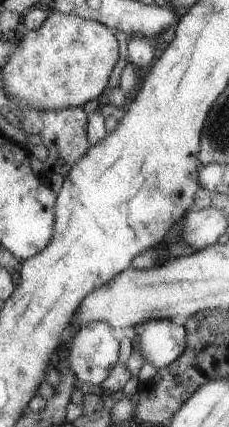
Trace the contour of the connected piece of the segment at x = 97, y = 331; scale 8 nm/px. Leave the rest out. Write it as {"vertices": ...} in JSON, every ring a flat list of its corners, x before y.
{"vertices":[[90,322,75,333,67,359,70,369,79,382,98,385,113,371,120,351,119,339,112,335,112,328,104,322]]}

